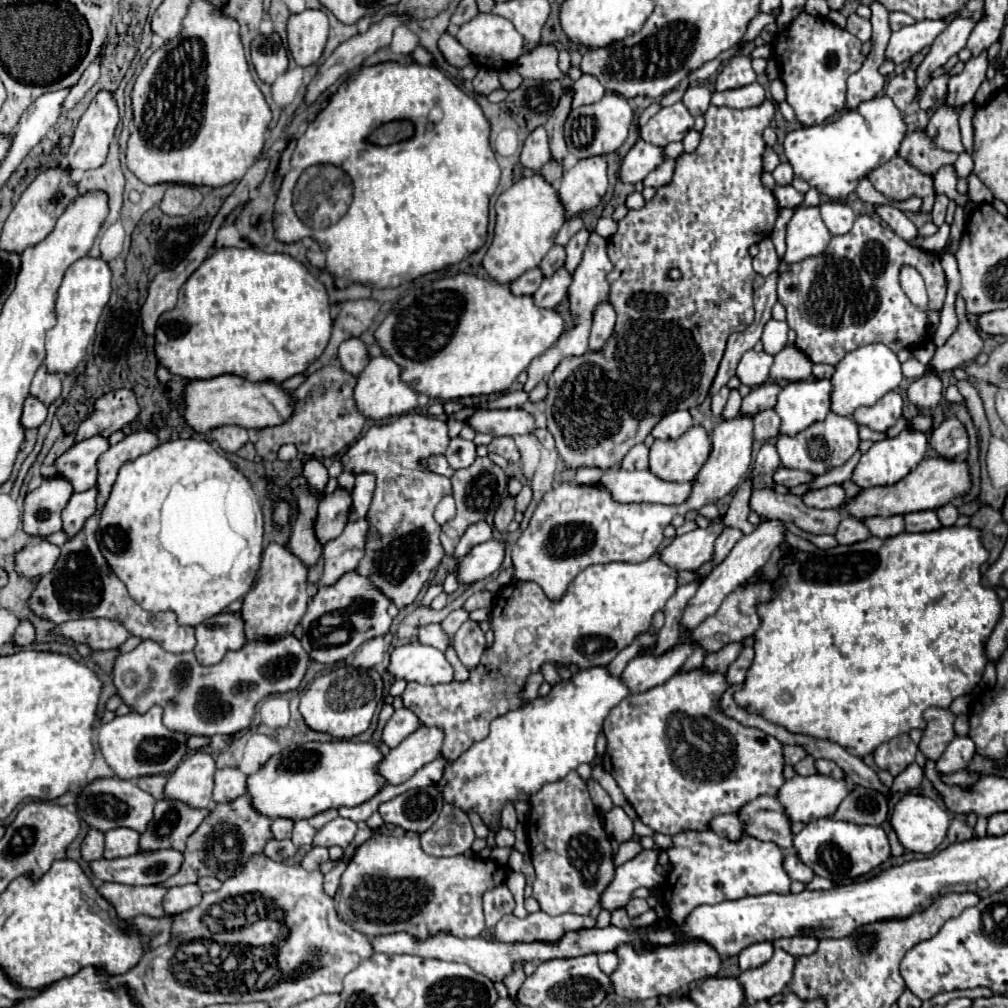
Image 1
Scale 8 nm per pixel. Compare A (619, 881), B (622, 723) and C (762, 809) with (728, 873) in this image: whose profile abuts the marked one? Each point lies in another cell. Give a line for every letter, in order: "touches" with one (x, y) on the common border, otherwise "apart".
A: touches (672, 844)
B: touches (690, 830)
C: touches (767, 841)

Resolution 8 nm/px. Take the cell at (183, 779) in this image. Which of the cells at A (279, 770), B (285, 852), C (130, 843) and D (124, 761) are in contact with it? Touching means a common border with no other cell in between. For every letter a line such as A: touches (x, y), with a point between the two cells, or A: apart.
A: apart
B: apart
C: apart
D: touches (179, 763)

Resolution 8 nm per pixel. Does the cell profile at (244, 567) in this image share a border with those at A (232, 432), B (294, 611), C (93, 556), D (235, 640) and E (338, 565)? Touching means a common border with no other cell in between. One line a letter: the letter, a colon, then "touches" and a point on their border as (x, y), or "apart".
A: touches (217, 446)
B: touches (256, 574)
C: touches (127, 587)
D: touches (210, 617)
E: apart

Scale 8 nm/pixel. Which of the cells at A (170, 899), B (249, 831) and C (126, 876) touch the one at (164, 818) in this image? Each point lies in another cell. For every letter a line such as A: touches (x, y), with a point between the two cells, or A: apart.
A: apart
B: touches (195, 829)
C: touches (162, 848)

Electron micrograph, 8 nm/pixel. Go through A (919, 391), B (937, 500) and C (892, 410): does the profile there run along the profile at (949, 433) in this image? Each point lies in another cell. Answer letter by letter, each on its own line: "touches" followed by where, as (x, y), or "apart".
A: apart
B: touches (950, 458)
C: apart

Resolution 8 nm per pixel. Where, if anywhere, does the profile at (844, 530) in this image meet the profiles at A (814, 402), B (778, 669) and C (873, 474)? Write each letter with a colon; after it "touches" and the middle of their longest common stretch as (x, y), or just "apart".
A: apart
B: touches (854, 542)
C: apart

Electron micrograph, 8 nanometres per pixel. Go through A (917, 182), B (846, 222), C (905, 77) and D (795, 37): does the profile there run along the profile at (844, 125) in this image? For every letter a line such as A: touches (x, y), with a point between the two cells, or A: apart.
A: touches (881, 164)
B: touches (834, 199)
C: touches (893, 101)
D: touches (823, 121)

